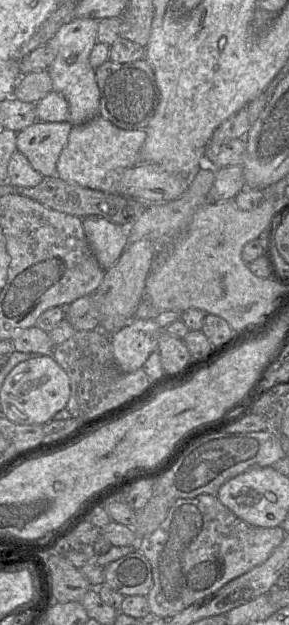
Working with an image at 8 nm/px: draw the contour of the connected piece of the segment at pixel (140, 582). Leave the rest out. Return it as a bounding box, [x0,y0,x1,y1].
[104,550,153,596]

